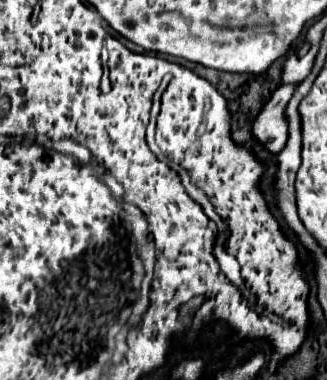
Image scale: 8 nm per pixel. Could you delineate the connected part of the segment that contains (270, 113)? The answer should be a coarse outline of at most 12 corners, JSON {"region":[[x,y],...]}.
{"region":[[282,84],[252,134],[278,154],[288,142],[286,106],[298,84]]}

